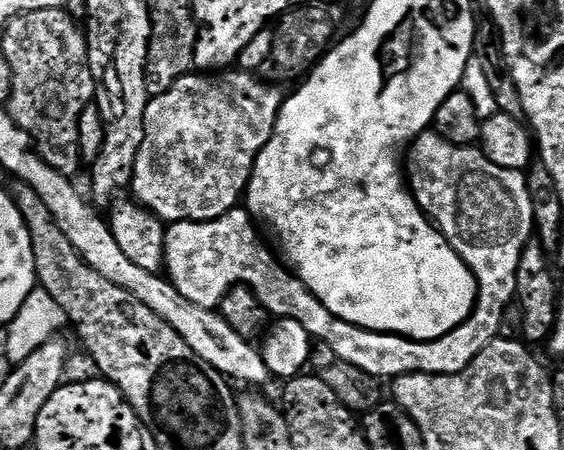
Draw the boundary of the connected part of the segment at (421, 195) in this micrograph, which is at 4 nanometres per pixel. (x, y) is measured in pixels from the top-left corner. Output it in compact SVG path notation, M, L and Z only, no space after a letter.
M429 129L423 131L410 144L410 150L406 155L406 182L413 197L416 198L416 204L448 238L449 245L472 270L474 287L478 292L474 299L471 317L462 325L458 325L458 329L432 339L429 343L405 339L403 335L393 335L383 331L364 331L334 317L334 313L330 313L330 309L326 309L326 305L322 305L322 301L318 301L318 297L314 297L314 293L306 289L302 280L296 278L295 274L277 258L273 248L267 242L264 244L260 240L261 232L257 224L244 209L228 211L222 217L205 223L192 223L187 219L181 223L171 224L164 233L164 267L167 278L178 289L178 293L186 297L186 301L194 301L194 305L202 305L202 309L219 308L220 302L226 298L232 288L248 287L258 297L258 301L262 301L269 316L298 321L298 325L302 325L302 329L306 329L306 333L311 335L313 340L330 345L330 349L334 349L334 353L338 353L342 361L350 361L350 365L358 365L358 369L384 381L414 371L422 371L425 375L453 375L464 371L466 365L470 365L470 361L474 361L474 357L482 353L484 346L499 336L502 313L509 303L513 302L516 293L518 261L522 257L524 248L533 238L536 226L530 189L527 188L527 177L523 171L502 169L502 165L494 165L485 157L483 151L475 146L456 147L450 141L443 139L435 129Z

